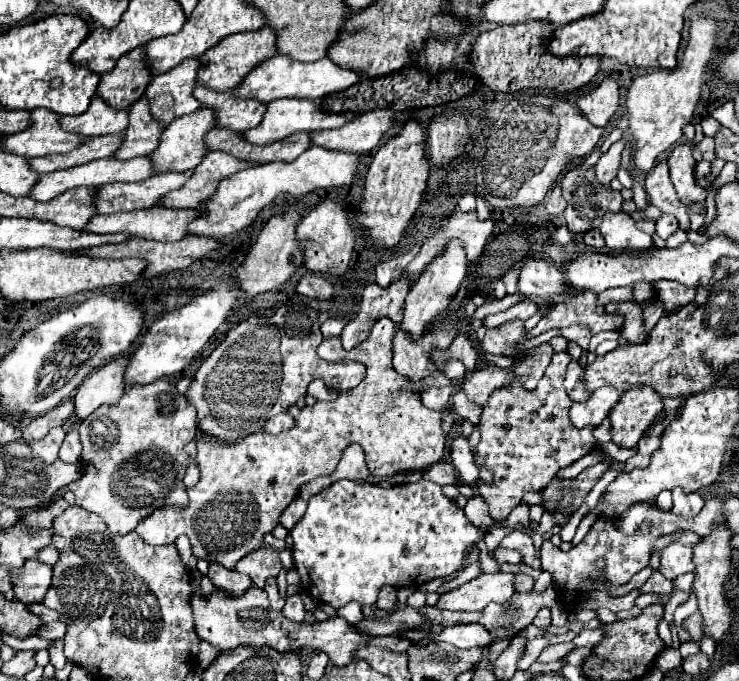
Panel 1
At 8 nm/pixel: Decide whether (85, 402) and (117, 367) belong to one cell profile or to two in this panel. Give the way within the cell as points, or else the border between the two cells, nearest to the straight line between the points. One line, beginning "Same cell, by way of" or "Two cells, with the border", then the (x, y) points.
Same cell, by way of (103, 385)

